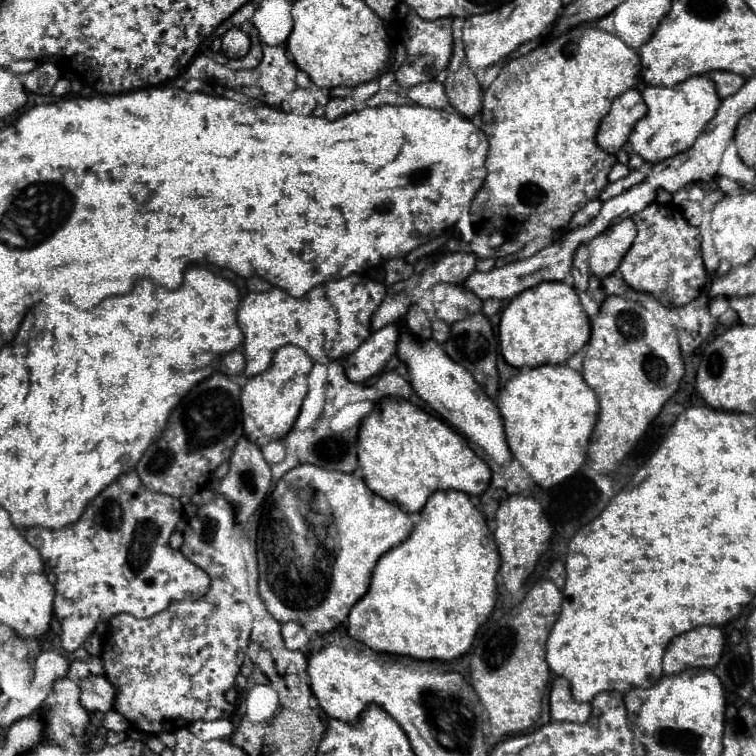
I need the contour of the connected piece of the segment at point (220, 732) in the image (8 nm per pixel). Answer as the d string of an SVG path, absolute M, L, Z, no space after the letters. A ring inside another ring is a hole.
M217 719L217 721L193 721L189 725L189 731L195 733L203 741L211 739L227 739L233 733L233 725L227 719Z

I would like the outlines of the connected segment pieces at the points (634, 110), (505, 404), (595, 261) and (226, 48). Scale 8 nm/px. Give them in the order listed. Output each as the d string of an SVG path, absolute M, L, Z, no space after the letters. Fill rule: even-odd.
M627 89L613 101L611 111L603 117L597 129L597 143L611 155L617 153L627 143L633 125L645 113L647 107L641 99L641 93L637 89Z
M543 363L535 367L525 367L517 375L513 375L507 385L499 391L497 407L505 423L507 445L511 449L511 455L527 469L527 473L537 485L553 487L581 469L586 460L589 435L597 423L599 399L597 393L583 381L579 371L571 369L565 363Z
M625 219L589 241L589 267L593 275L605 277L613 273L631 247L635 235L635 223L631 219Z
M239 27L227 29L223 37L223 53L227 57L243 57L249 51L249 47L251 47L251 39L243 29Z

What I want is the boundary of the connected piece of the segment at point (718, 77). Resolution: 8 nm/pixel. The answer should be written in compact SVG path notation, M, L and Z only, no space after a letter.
M709 71L707 75L717 85L717 95L721 99L733 95L743 85L743 81L745 81L741 75L731 73L731 71Z

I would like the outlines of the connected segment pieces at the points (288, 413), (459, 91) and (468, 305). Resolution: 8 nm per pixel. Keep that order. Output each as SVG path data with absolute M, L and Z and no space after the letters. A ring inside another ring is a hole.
M285 345L275 353L267 371L247 379L245 387L241 389L241 407L245 435L249 441L261 447L273 439L281 439L293 427L303 397L307 395L307 373L311 371L313 363L315 361L301 347Z
M453 19L453 35L455 35L455 49L451 63L447 67L449 75L445 81L445 93L449 97L449 103L463 115L473 119L475 115L481 113L483 105L483 93L481 85L469 69L469 63L465 61L465 51L463 51L463 41L461 41L461 31L463 31L463 19Z
M440 283L431 289L437 317L447 323L465 319L471 313L481 311L481 299L467 291L463 285Z

